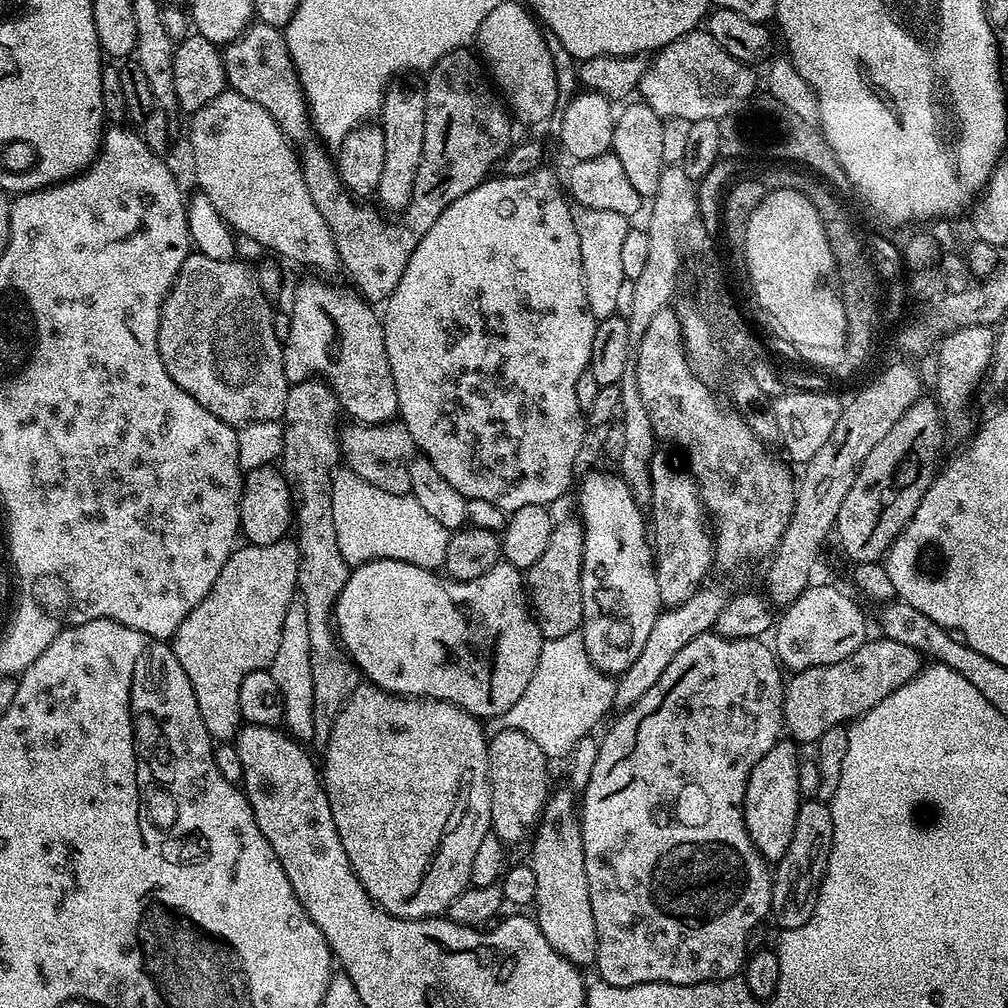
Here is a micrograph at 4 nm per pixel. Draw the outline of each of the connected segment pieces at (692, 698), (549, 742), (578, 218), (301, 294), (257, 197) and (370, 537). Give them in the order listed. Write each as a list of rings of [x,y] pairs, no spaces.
[[[712,630],[702,633],[701,636],[690,642],[686,642],[686,646],[682,646],[682,650],[678,650],[674,662],[670,662],[670,666],[666,666],[666,670],[662,670],[658,682],[654,682],[654,686],[650,686],[650,690],[646,690],[646,694],[642,694],[642,698],[638,698],[638,702],[634,702],[634,706],[623,709],[619,713],[620,717],[613,722],[612,729],[599,741],[597,761],[591,771],[589,784],[586,785],[582,793],[582,803],[579,805],[578,815],[580,829],[582,830],[582,842],[584,843],[586,882],[590,890],[590,910],[594,910],[594,926],[596,927],[596,963],[594,968],[595,971],[600,971],[599,979],[605,984],[622,986],[623,988],[638,986],[639,984],[677,984],[678,986],[686,986],[687,984],[707,984],[718,980],[733,979],[746,963],[746,957],[748,956],[746,940],[750,938],[751,930],[754,927],[763,925],[766,917],[772,911],[772,882],[774,876],[770,871],[769,861],[765,860],[761,852],[754,846],[754,842],[744,825],[744,795],[746,794],[746,782],[750,778],[750,770],[754,770],[754,766],[758,766],[758,762],[762,762],[764,755],[778,743],[784,728],[784,686],[786,680],[785,677],[780,677],[782,668],[776,659],[775,651],[769,645],[767,648],[763,644],[764,642],[760,638],[728,640],[724,636],[717,636],[715,631]]]
[[[579,631],[565,634],[563,638],[544,640],[538,654],[538,666],[534,666],[534,678],[522,690],[522,698],[510,706],[501,716],[493,716],[487,721],[489,737],[505,728],[513,728],[526,738],[538,742],[545,756],[567,757],[592,727],[613,709],[616,680],[607,672],[600,672],[590,662],[586,654],[584,637]]]
[[[572,208],[574,230],[578,230],[578,246],[582,250],[582,274],[586,302],[597,321],[617,315],[617,293],[624,283],[622,274],[622,245],[630,227],[629,217],[613,214],[610,210]]]
[[[316,278],[320,280],[304,280],[296,288],[296,293],[292,296],[292,321],[288,324],[288,340],[283,341],[284,349],[284,369],[286,370],[286,378],[292,384],[300,384],[304,380],[319,378],[328,385],[336,394],[336,399],[340,401],[340,407],[345,413],[352,415],[353,421],[361,424],[386,424],[389,423],[399,413],[398,394],[394,390],[394,378],[390,374],[390,362],[386,358],[386,342],[384,341],[384,325],[381,317],[378,315],[377,309],[369,304],[363,296],[355,291],[347,292],[344,288],[339,288],[336,284],[327,284],[327,279]]]
[[[226,90],[222,94],[218,94],[218,98],[214,98],[214,102],[208,102],[206,106],[202,106],[202,110],[191,113],[192,129],[188,132],[188,140],[192,143],[192,164],[196,167],[196,180],[199,191],[204,193],[206,198],[210,198],[210,202],[218,210],[218,214],[233,233],[249,236],[254,238],[254,242],[258,242],[269,253],[277,252],[280,256],[285,256],[288,260],[293,260],[296,264],[305,264],[308,268],[317,268],[317,273],[328,274],[324,272],[337,271],[340,268],[340,255],[336,249],[334,238],[330,234],[330,226],[326,226],[326,218],[322,218],[322,214],[318,214],[318,206],[314,206],[314,198],[310,198],[310,190],[306,190],[306,178],[300,169],[300,156],[290,143],[283,130],[278,126],[278,122],[274,122],[274,118],[266,109],[258,102],[250,102],[250,98],[246,98],[237,92]]]
[[[340,466],[332,474],[332,505],[338,550],[349,566],[369,564],[371,560],[401,560],[419,568],[443,569],[450,530],[430,518],[412,495],[386,494],[386,490],[370,486],[370,482]]]

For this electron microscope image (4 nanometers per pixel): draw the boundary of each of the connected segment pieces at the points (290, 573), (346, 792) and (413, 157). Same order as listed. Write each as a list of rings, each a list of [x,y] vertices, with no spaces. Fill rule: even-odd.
[[[292,538],[266,546],[245,543],[237,547],[222,566],[218,578],[214,578],[214,586],[210,586],[206,598],[202,598],[202,602],[198,602],[198,606],[194,606],[190,614],[186,614],[182,626],[178,626],[175,636],[171,637],[172,652],[178,658],[182,670],[186,670],[186,678],[190,678],[194,698],[198,698],[202,722],[213,741],[235,741],[236,734],[242,727],[238,690],[246,674],[267,669],[278,651],[287,607],[298,592],[296,579],[299,561],[300,551]]]
[[[364,682],[352,691],[350,698],[336,715],[336,721],[330,730],[330,738],[323,752],[322,783],[324,793],[328,795],[330,802],[334,826],[338,830],[342,850],[346,850],[346,858],[354,874],[362,882],[362,886],[370,894],[373,902],[390,914],[407,920],[424,920],[428,916],[447,913],[450,902],[454,902],[454,898],[458,898],[458,894],[462,894],[469,887],[468,879],[470,866],[474,866],[474,854],[478,851],[482,838],[490,835],[492,827],[492,787],[488,785],[488,740],[481,721],[456,704],[445,700],[396,696],[393,692],[386,692],[371,682]],[[416,884],[432,884],[432,894],[426,894],[428,890],[424,886],[424,890],[418,892],[418,898],[414,896],[408,900]]]
[[[389,87],[384,96],[384,105],[378,113],[378,127],[384,131],[386,142],[386,159],[382,165],[382,179],[378,182],[375,195],[380,196],[379,203],[385,209],[403,213],[407,208],[412,191],[414,178],[418,174],[418,166],[422,162],[422,146],[426,134],[426,102],[423,91],[416,88]]]

